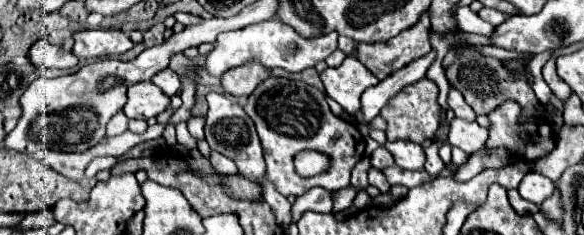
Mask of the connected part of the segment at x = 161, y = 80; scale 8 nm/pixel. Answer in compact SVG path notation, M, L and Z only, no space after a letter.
M171 69L159 71L157 75L151 77L151 81L153 81L165 95L171 95L171 97L173 97L173 95L179 91L179 87L181 87L179 75L177 75L175 71L171 71Z

